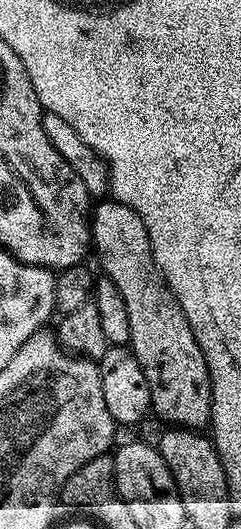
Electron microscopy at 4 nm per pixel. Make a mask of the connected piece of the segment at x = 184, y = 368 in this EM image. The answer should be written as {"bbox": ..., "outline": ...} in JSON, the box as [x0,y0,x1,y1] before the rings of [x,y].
{"bbox":[91,198,211,430],"outline":[[[107,198],[94,205],[91,238],[94,255],[99,255],[103,267],[102,275],[112,280],[117,290],[121,290],[121,298],[125,298],[131,335],[129,347],[137,362],[141,362],[141,370],[145,370],[153,416],[179,430],[206,429],[211,423],[209,366],[177,298],[156,269],[145,222],[120,200]]]}

